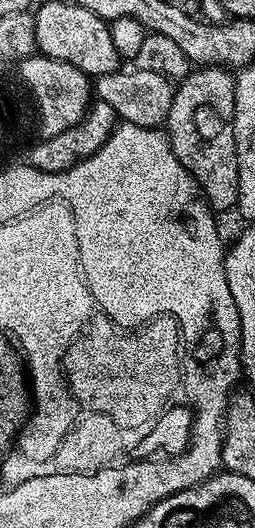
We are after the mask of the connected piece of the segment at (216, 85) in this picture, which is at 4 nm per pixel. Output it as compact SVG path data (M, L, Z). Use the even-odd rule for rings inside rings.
M201 66L193 70L176 85L167 121L169 145L175 150L175 158L199 182L205 201L214 213L221 214L236 209L239 198L239 162L235 150L233 111L235 110L235 79L232 71L216 66Z

